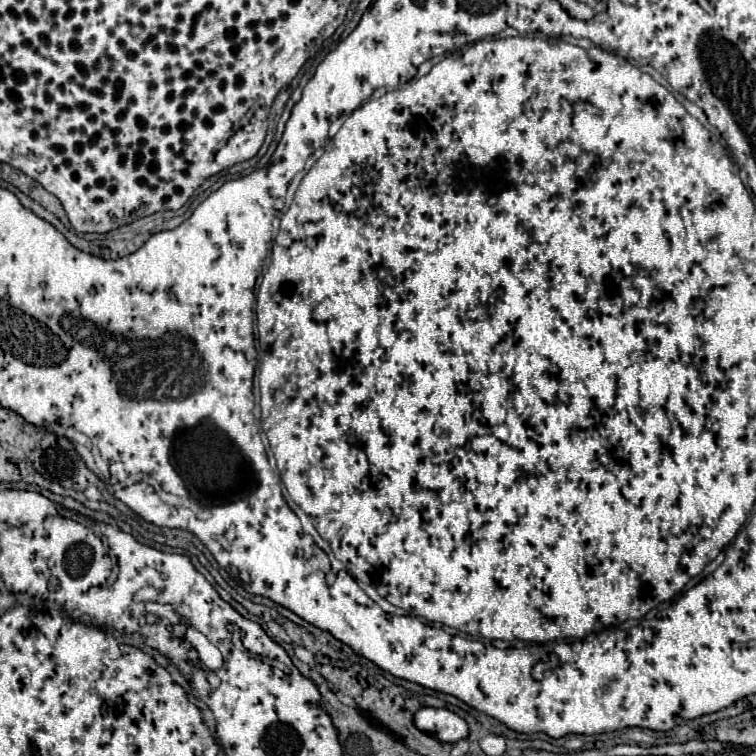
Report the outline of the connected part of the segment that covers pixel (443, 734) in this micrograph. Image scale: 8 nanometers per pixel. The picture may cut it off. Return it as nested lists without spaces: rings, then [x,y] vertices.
[[[421,707],[415,713],[415,725],[423,733],[429,733],[443,743],[457,743],[469,735],[465,719],[461,719],[449,709]]]

